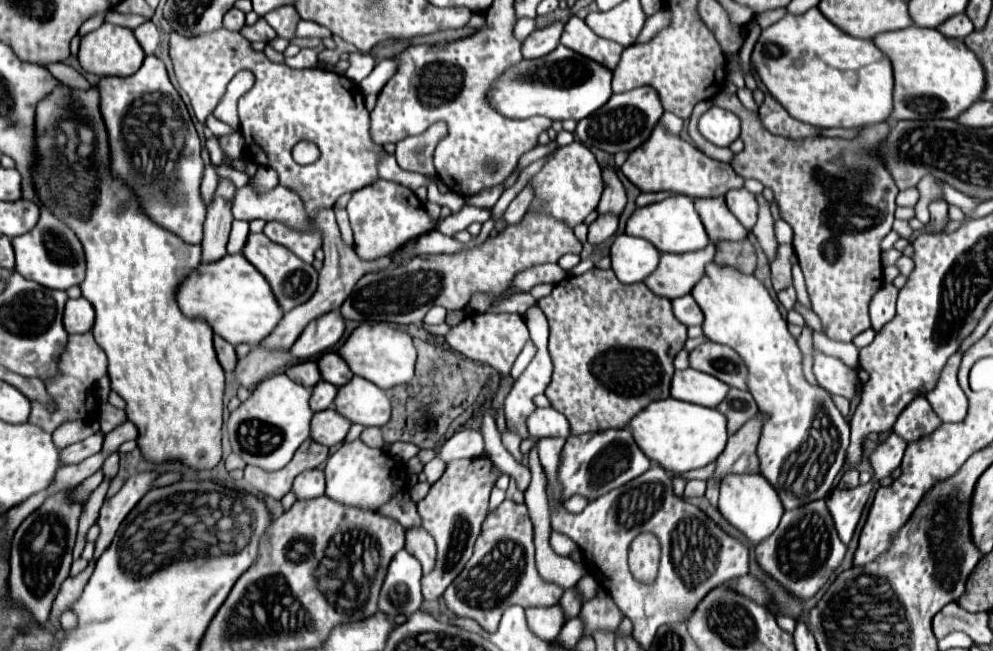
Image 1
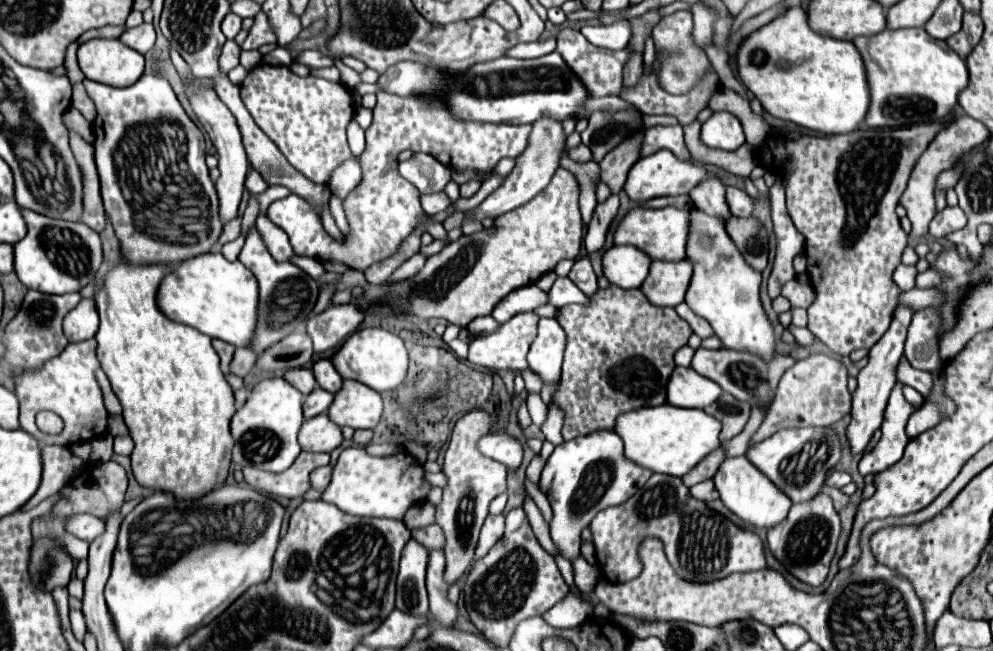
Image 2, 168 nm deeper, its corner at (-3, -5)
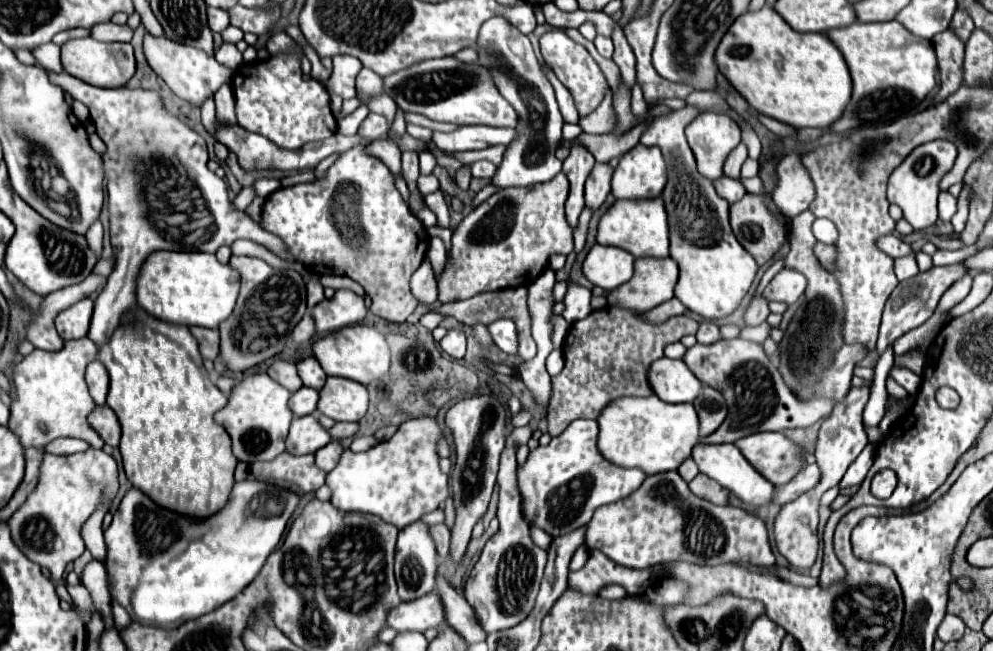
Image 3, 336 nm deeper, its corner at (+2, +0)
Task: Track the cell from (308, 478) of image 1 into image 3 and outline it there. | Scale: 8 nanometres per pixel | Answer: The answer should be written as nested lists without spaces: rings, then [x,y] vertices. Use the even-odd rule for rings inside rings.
[[[333,439],[331,443],[327,443],[325,447],[321,447],[317,453],[315,453],[315,463],[323,469],[323,471],[331,471],[337,463],[339,463],[339,457],[343,453],[343,445],[341,441]]]

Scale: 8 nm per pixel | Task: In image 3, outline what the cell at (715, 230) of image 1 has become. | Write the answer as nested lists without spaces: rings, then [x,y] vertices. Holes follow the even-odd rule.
[[[717,113],[697,115],[685,127],[685,137],[693,149],[701,175],[711,181],[723,175],[727,155],[741,143],[739,125],[731,117]]]

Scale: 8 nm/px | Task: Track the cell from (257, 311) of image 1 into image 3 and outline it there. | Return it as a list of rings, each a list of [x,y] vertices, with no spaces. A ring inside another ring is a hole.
[[[155,251],[141,265],[135,295],[137,305],[161,321],[217,329],[235,307],[239,273],[229,265],[221,265],[211,253]]]

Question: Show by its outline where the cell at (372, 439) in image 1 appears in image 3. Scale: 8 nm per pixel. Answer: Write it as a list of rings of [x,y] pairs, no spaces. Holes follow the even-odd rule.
[[[335,423],[331,429],[327,429],[329,431],[329,435],[333,437],[333,439],[347,439],[347,437],[353,437],[355,433],[357,433],[357,429],[359,429],[359,425],[357,423]]]

